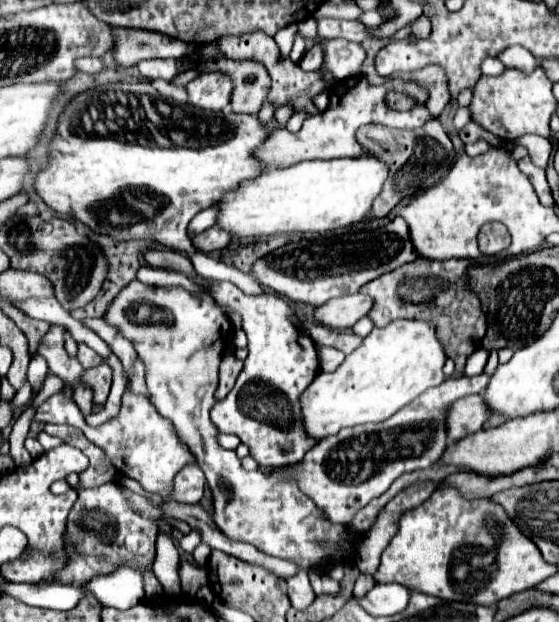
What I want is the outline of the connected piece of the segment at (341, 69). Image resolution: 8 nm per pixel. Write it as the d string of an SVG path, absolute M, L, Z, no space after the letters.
M322 40L326 46L326 60L324 66L338 78L344 80L346 76L360 76L362 62L366 60L366 50L358 42L350 40Z

